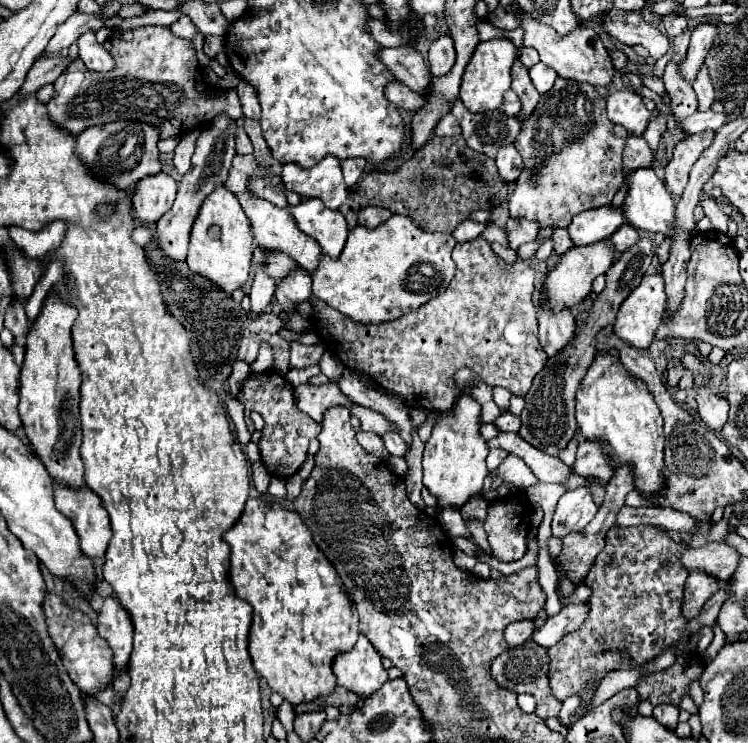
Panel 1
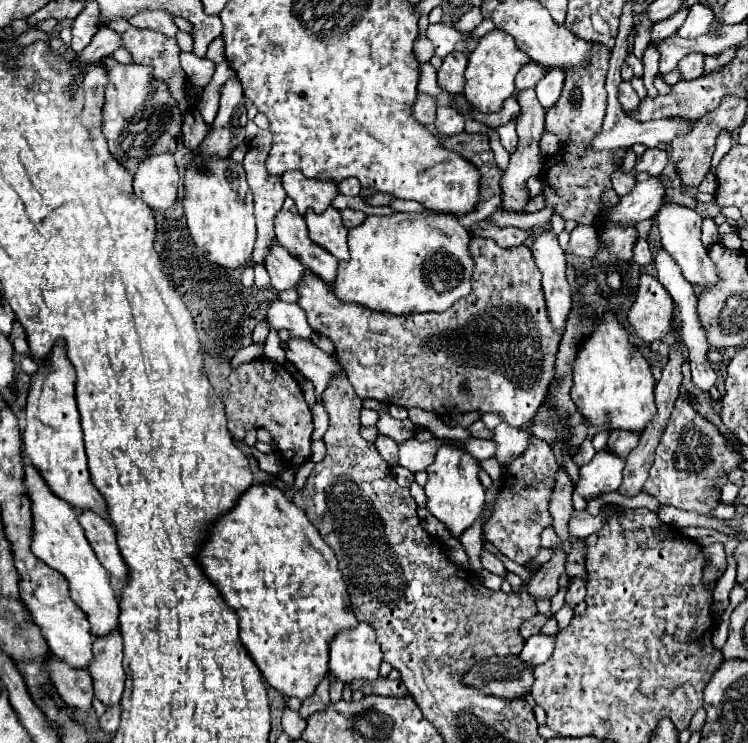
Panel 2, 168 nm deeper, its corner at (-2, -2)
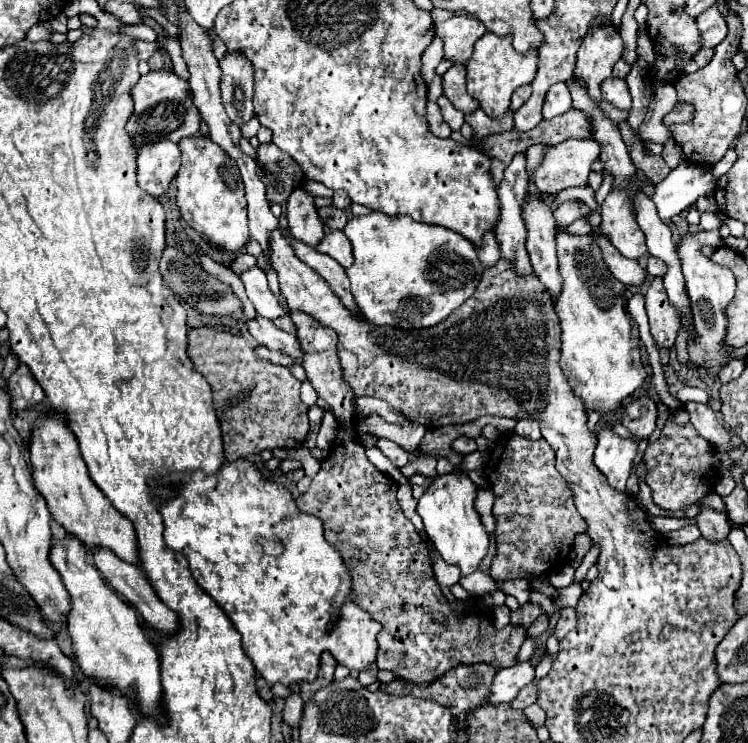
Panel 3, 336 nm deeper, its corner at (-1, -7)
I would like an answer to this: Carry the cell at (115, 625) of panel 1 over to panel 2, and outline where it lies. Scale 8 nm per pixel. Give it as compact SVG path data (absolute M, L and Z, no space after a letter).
M118 630L104 634L94 640L94 660L88 672L94 680L94 694L106 706L118 704L124 690L124 668L122 668L122 638Z

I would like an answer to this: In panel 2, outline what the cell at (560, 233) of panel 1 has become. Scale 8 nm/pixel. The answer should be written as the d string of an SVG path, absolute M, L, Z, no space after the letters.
M576 226L570 232L570 250L574 256L580 258L592 258L598 250L598 230L596 226Z

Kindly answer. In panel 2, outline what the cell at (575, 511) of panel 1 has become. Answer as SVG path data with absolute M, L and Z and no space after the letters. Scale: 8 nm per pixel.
M600 450L592 462L580 468L578 482L572 492L572 504L574 510L586 510L588 500L598 498L606 492L618 490L623 480L624 460L616 458L614 454L608 454Z

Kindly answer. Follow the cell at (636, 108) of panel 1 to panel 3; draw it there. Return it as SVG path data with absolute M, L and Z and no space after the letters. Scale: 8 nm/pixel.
M617 77L605 79L601 83L601 95L603 95L603 101L611 103L613 107L619 107L619 109L631 107L631 95L629 95L627 83L623 79L617 79Z

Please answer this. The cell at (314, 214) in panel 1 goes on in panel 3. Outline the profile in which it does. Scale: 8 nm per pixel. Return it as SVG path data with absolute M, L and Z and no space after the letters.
M327 231L325 237L323 237L323 243L319 243L317 251L327 253L329 257L333 257L345 269L349 269L353 265L353 261L355 261L351 241L345 237L343 231Z

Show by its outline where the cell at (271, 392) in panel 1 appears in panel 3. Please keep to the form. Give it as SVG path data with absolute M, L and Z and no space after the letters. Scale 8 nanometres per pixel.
M195 327L187 331L187 355L213 389L213 407L223 433L223 453L227 461L255 455L275 447L297 447L309 433L309 407L299 399L301 381L289 369L255 357L253 345L241 335Z

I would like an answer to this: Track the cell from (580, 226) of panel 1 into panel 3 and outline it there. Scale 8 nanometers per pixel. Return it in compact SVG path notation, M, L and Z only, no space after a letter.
M683 161L663 179L663 183L655 185L653 201L657 205L659 217L667 221L695 205L699 197L711 195L713 189L715 177L711 173L711 167Z

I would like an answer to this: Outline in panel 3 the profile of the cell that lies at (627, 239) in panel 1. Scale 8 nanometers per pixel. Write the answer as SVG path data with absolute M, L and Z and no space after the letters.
M649 257L647 273L653 275L653 277L663 277L667 273L667 265L661 259L657 259L657 257Z

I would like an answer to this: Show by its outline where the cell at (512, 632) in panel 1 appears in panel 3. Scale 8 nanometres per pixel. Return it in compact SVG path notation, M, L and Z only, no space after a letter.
M541 613L541 615L537 617L537 621L533 623L533 627L527 631L529 637L539 637L539 635L547 629L547 623L549 623L549 615L547 615L547 613Z

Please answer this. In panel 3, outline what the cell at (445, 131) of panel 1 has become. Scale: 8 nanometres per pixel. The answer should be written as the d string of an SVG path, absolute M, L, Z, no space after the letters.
M441 95L441 97L437 99L437 105L439 105L441 113L443 113L443 119L449 123L449 127L451 127L453 131L459 131L461 125L463 125L463 113L457 111L445 95Z

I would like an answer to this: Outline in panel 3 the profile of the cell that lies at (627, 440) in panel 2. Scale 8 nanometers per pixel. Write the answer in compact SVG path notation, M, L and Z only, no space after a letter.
M649 397L633 399L623 413L621 423L635 435L637 439L649 437L655 431L655 419L657 419L657 403Z

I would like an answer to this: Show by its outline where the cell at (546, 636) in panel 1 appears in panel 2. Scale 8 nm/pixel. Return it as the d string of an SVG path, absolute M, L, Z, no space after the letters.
M534 634L532 638L526 640L526 646L520 652L520 658L524 658L524 662L534 664L534 666L544 664L552 656L554 644L556 644L554 636L550 636L550 634Z

